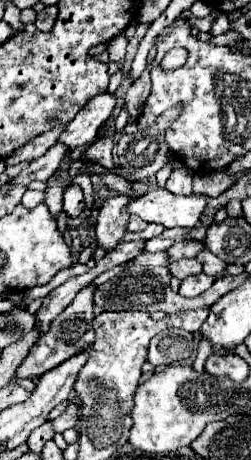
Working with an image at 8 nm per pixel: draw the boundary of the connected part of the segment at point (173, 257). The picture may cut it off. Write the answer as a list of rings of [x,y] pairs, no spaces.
[[[180,240],[180,242],[172,244],[166,252],[170,252],[170,262],[176,262],[176,260],[182,260],[182,258],[194,258],[202,248],[204,248],[204,242]]]

